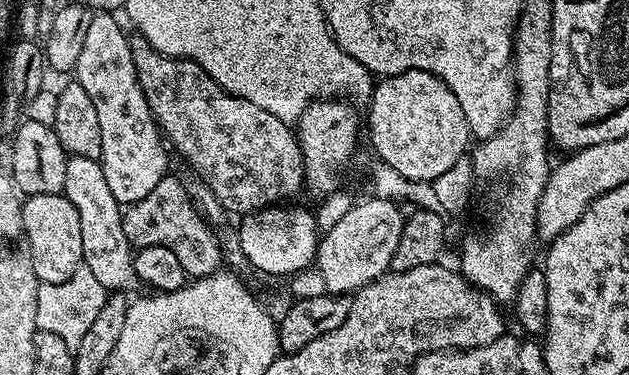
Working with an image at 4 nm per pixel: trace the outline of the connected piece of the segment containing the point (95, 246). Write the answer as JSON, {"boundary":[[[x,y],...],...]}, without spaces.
{"boundary":[[[67,156],[62,193],[72,203],[72,207],[76,207],[76,215],[80,215],[83,264],[94,273],[97,281],[102,283],[108,291],[126,291],[136,285],[138,280],[133,267],[132,247],[126,242],[122,226],[124,209],[112,195],[108,182],[104,180],[101,160],[93,161],[83,157]]]}

